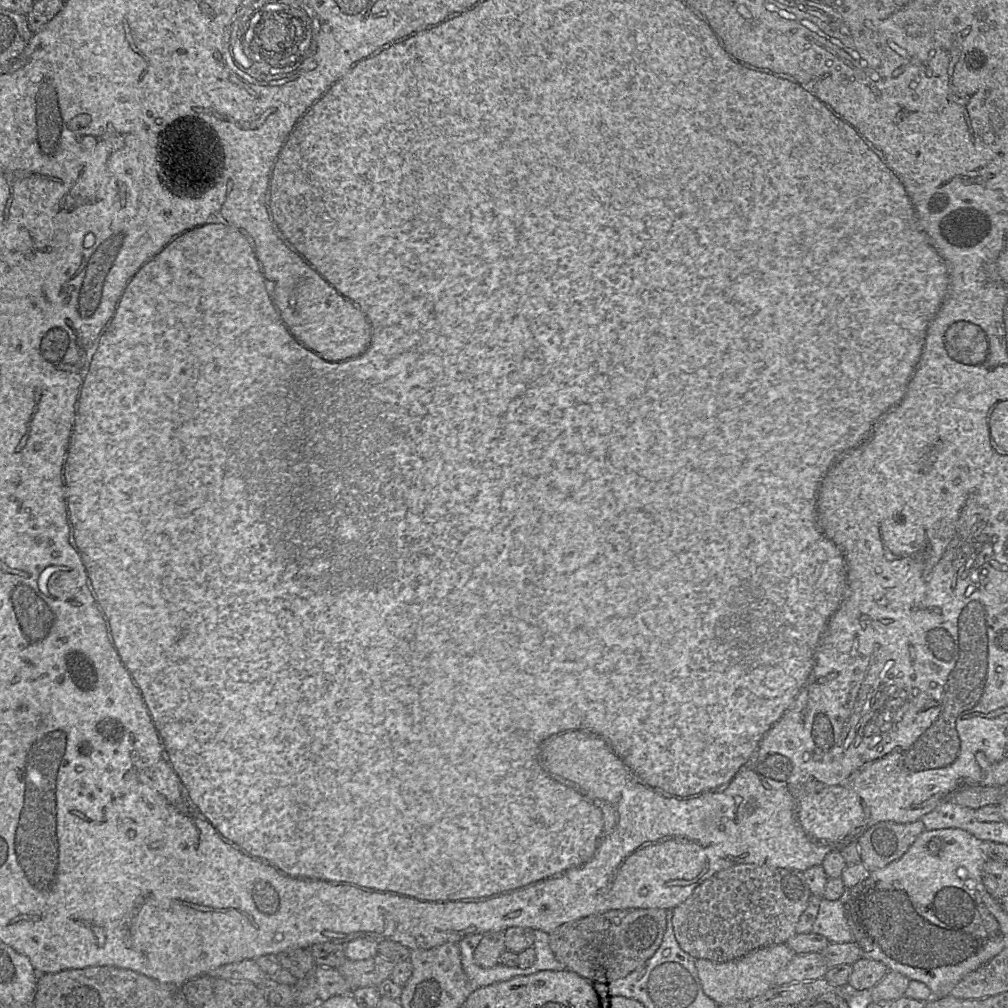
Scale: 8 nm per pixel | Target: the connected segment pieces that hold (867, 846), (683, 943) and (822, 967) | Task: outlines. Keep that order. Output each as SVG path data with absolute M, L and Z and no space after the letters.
M922 820L908 823L882 821L857 840L861 863L874 871L898 860L925 831Z
M737 864L728 869L722 870L705 880L695 888L693 893L684 902L673 908L672 924L674 935L680 948L695 959L706 959L717 963L729 962L741 958L758 949L777 944L784 944L789 938L797 934L796 925L800 916L808 906L810 895L810 889L806 883L803 872L801 871L769 866L758 866L754 864Z
M820 953L798 954L775 977L775 985L821 979L829 970Z

